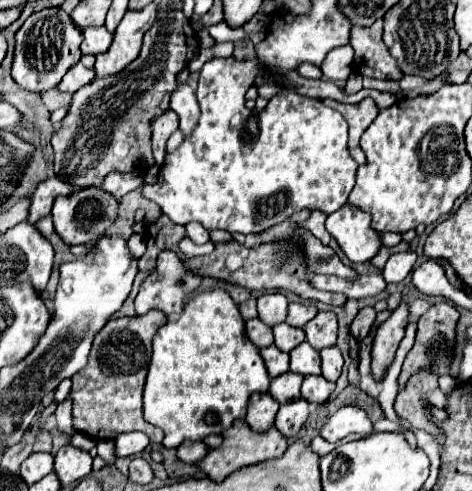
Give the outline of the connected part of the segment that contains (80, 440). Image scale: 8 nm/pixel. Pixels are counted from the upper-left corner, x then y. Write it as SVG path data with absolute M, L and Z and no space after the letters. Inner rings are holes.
M76 432L71 437L71 445L87 452L89 452L89 450L94 447L96 443L96 439L92 439L92 437L88 437L88 435L84 435L84 433L80 432Z

